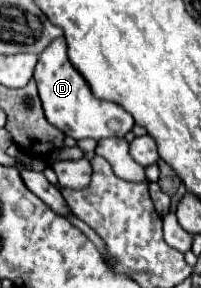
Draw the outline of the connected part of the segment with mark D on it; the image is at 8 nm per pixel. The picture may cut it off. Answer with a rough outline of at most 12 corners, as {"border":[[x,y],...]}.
{"border":[[65,37],[39,55],[47,121],[73,139],[125,137],[135,119],[93,97]]}

